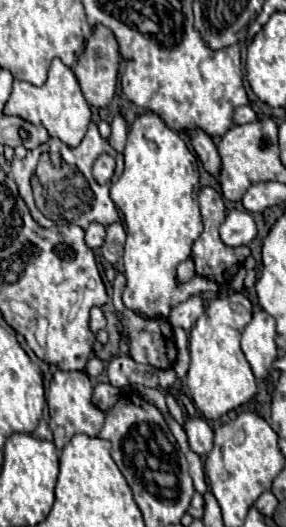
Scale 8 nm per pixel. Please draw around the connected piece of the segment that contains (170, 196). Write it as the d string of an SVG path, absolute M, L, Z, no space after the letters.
M146 112L140 114L134 124L130 126L126 148L124 148L124 172L116 184L110 188L110 198L114 200L122 226L126 230L126 244L124 244L124 274L128 284L124 288L124 304L126 308L142 314L142 316L162 316L168 318L170 310L188 300L190 296L202 292L220 292L220 284L206 280L204 276L194 276L190 282L180 284L176 280L176 264L190 256L194 240L202 232L202 220L198 210L198 162L194 152L188 150L186 142L166 126L166 122L154 114Z

